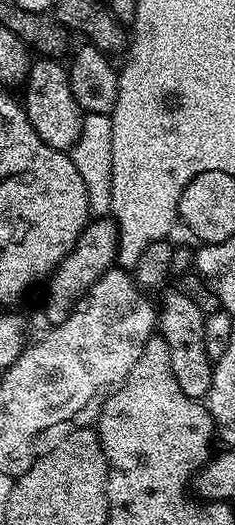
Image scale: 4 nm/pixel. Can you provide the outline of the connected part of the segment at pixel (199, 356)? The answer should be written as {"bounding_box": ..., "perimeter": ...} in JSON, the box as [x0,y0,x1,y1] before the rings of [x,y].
{"bounding_box":[156,287,214,398],"perimeter":[[[175,287],[171,293],[163,292],[162,305],[160,301],[160,312],[156,317],[156,325],[160,330],[160,336],[164,343],[168,343],[168,355],[172,363],[172,375],[176,375],[176,383],[180,383],[180,391],[189,397],[205,398],[206,392],[210,390],[214,366],[212,358],[204,351],[204,323],[206,322],[206,313],[200,306],[195,303],[188,294],[181,288]]]}

